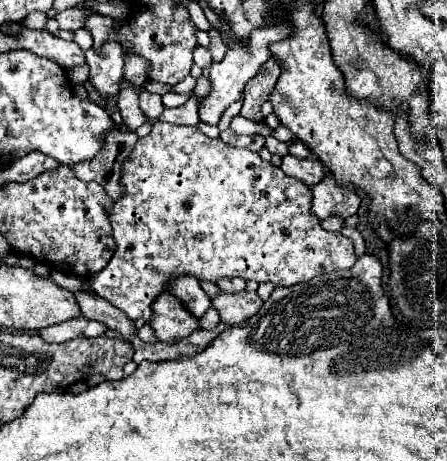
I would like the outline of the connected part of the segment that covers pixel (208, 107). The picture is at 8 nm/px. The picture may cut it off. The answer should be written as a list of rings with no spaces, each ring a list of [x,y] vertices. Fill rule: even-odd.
[[[275,22],[275,24],[267,26],[267,28],[253,30],[247,48],[243,48],[241,44],[235,42],[235,46],[227,50],[223,62],[211,66],[211,70],[209,70],[209,72],[211,72],[211,74],[209,74],[211,92],[209,92],[209,94],[201,100],[201,104],[199,104],[199,120],[201,120],[203,124],[211,124],[211,126],[219,124],[219,120],[221,120],[223,112],[227,110],[227,106],[229,106],[231,102],[241,100],[243,90],[245,90],[245,86],[249,84],[249,80],[253,80],[253,78],[257,76],[261,64],[265,64],[265,62],[269,60],[269,48],[267,48],[267,46],[269,46],[271,42],[275,42],[275,40],[277,40],[277,42],[283,40],[287,34],[289,34],[289,28],[285,28],[283,22]]]

